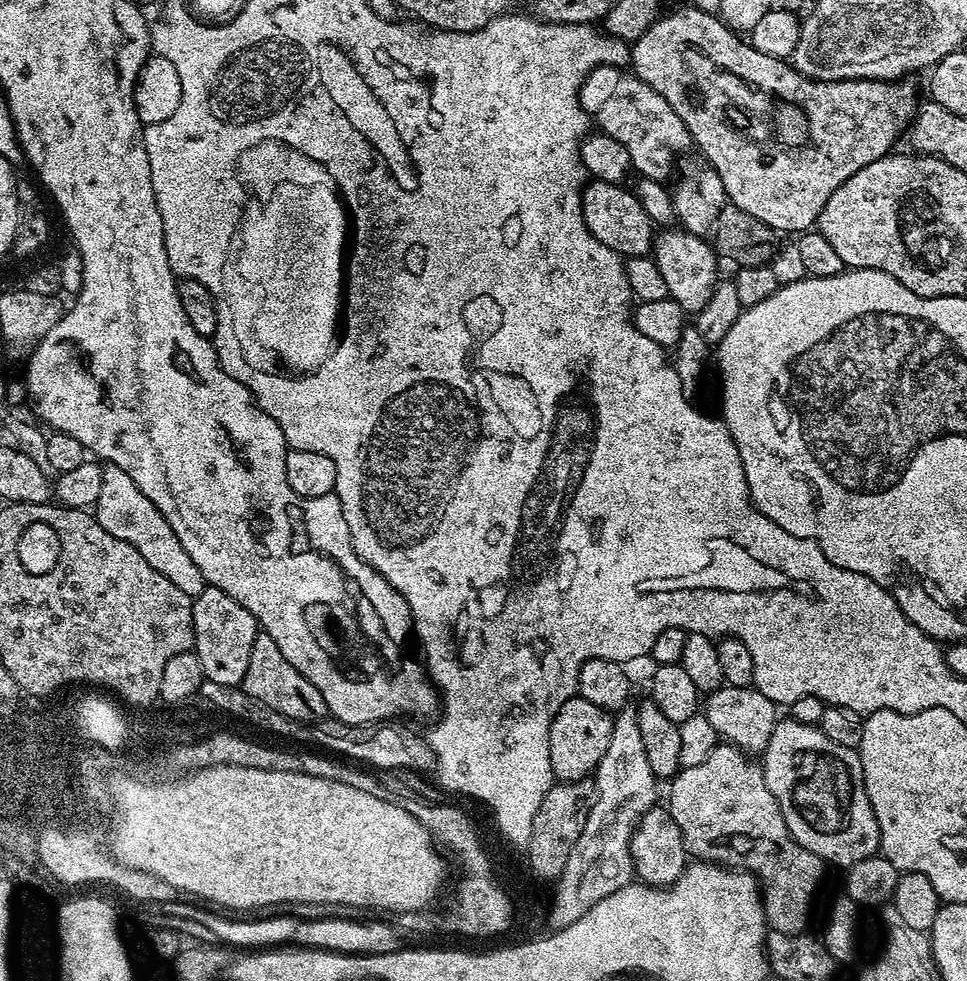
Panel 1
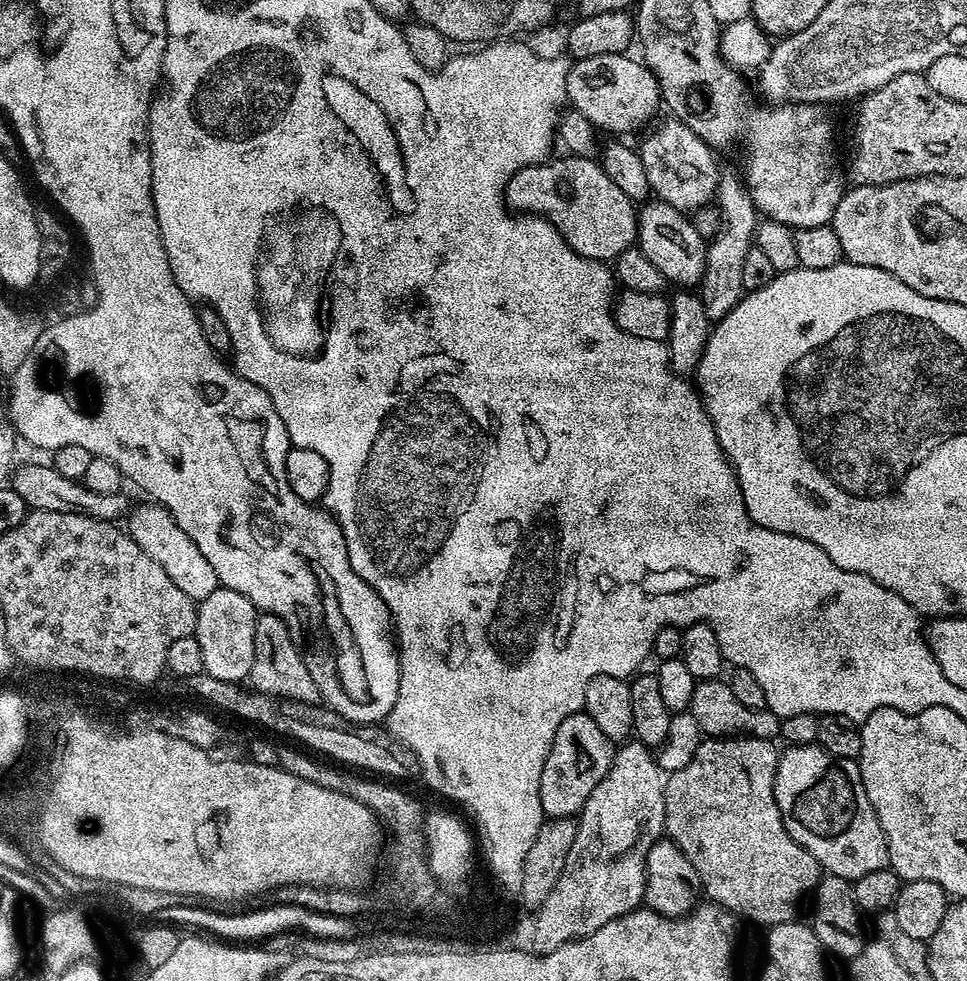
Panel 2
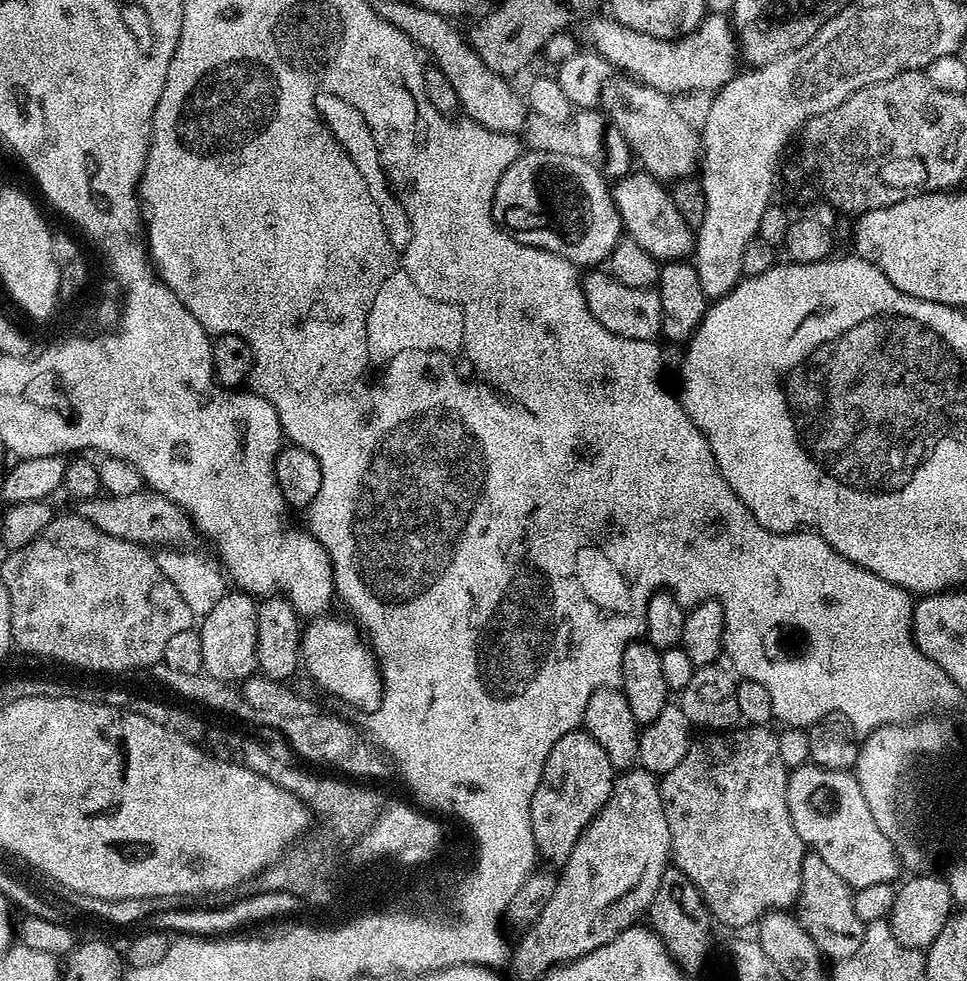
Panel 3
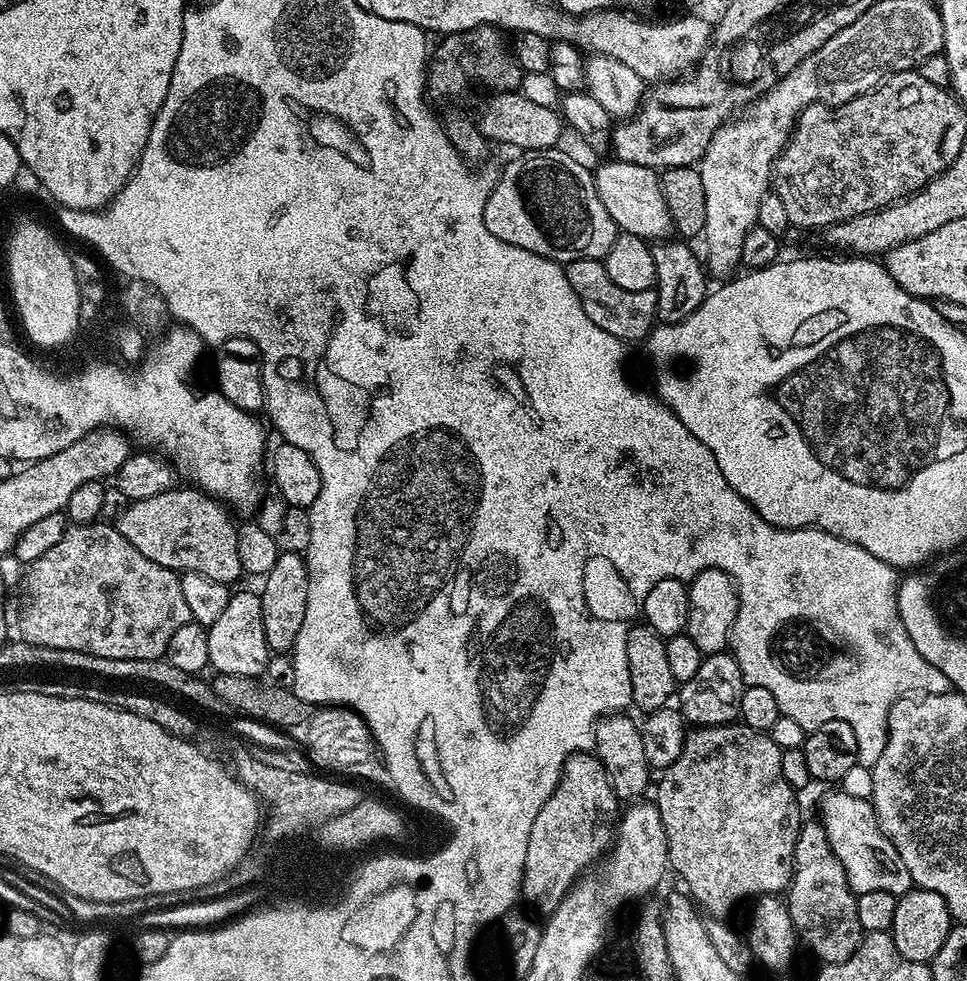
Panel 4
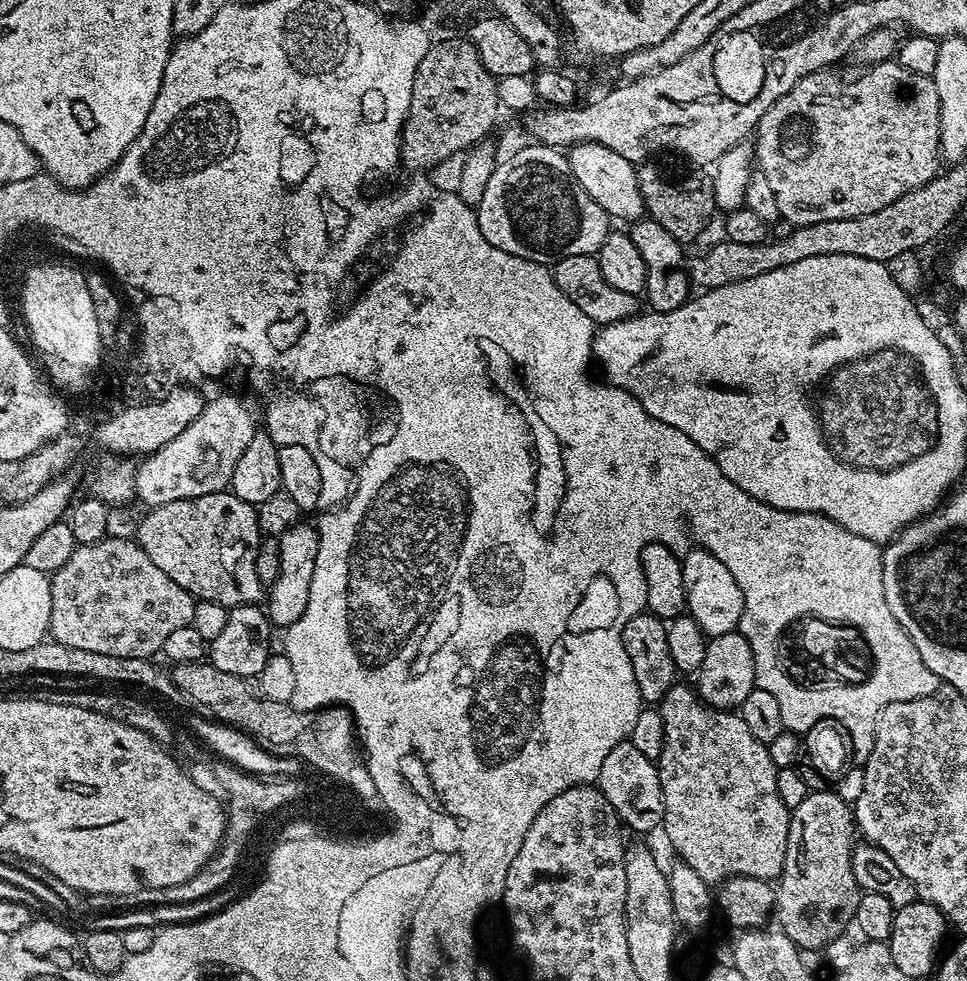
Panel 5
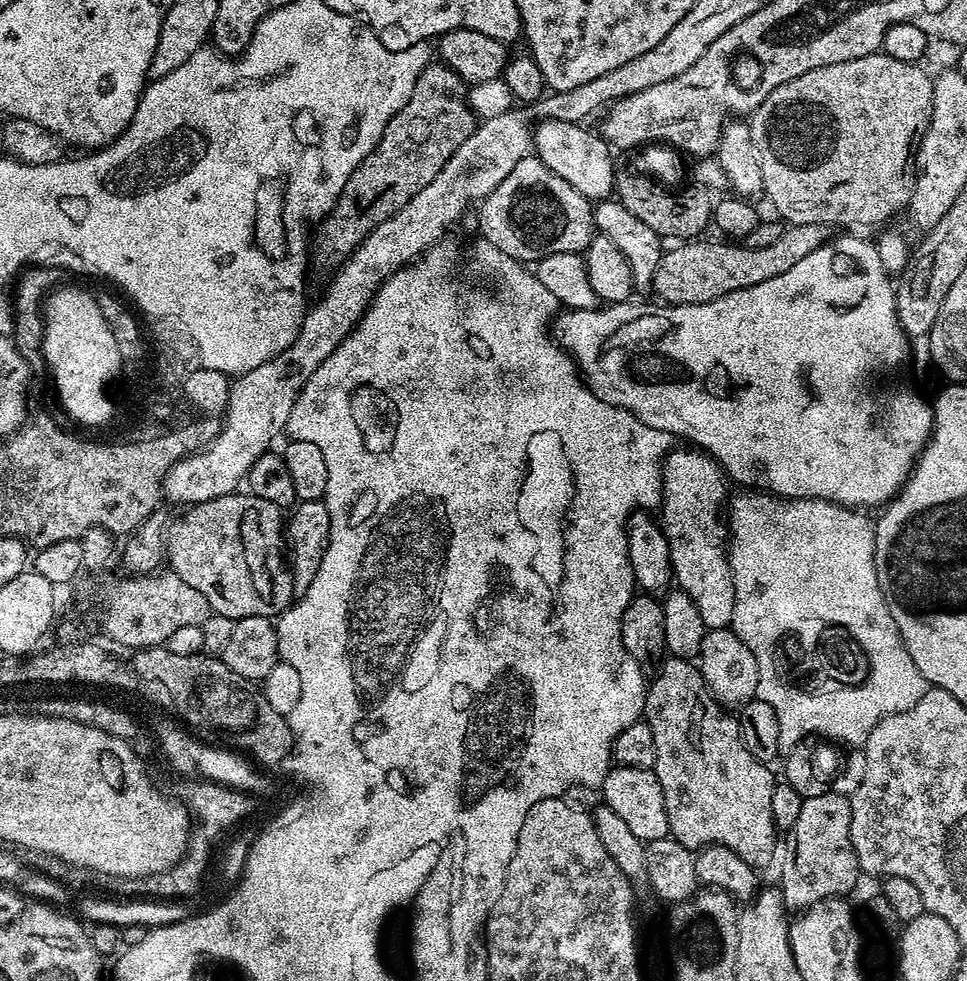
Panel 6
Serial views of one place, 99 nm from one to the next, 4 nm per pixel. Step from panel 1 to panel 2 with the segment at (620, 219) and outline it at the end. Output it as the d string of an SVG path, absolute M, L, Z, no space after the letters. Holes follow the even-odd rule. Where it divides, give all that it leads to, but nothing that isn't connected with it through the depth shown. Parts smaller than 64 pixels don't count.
M571 154L563 157L565 160L549 158L539 164L531 164L522 170L518 170L508 179L508 185L504 187L504 203L513 213L531 214L540 216L550 221L562 234L562 238L578 254L582 254L591 260L605 262L615 261L622 250L633 247L638 240L638 208L633 200L622 194L622 189L610 178L606 178L604 169L595 159L587 156L574 156Z

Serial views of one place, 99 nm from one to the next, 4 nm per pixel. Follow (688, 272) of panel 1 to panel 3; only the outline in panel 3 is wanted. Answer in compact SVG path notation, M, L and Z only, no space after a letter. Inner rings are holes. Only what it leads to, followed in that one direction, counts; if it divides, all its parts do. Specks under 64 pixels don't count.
M633 170L618 181L612 188L612 197L620 215L620 222L627 239L638 242L646 254L661 262L683 260L693 255L696 238L693 229L678 214L671 191L649 172Z

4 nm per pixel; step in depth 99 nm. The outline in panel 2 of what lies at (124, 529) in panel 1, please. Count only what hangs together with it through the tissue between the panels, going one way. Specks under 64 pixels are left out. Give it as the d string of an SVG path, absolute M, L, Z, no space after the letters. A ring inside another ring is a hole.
M155 502L143 503L137 508L135 505L126 516L128 536L138 542L142 554L146 554L146 558L154 558L154 562L158 562L158 566L162 566L162 570L170 574L170 582L174 582L174 586L178 586L178 590L182 590L182 594L186 594L193 602L205 600L210 594L214 594L218 581L210 562L202 558L202 550L198 550L198 546L194 546L194 542L186 538L186 534L164 507Z

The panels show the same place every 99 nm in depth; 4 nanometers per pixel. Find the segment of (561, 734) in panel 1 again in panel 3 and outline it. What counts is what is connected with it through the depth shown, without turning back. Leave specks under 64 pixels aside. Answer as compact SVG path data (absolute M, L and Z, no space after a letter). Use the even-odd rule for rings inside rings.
M567 732L554 742L554 750L550 750L550 758L546 758L540 785L530 802L532 833L541 861L549 860L556 866L567 862L579 836L610 798L613 783L610 758L606 758L606 750L594 742L589 732Z

